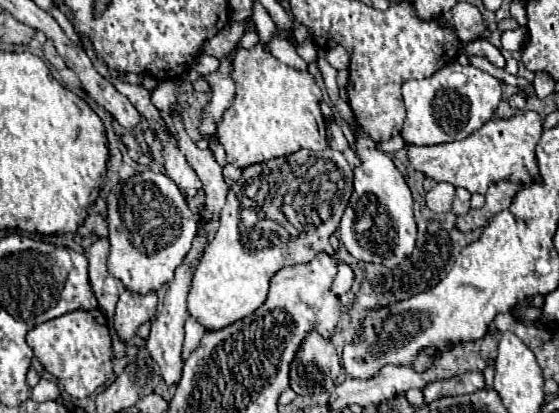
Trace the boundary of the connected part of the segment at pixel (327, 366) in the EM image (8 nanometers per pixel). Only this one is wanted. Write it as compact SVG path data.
M311 330L291 362L291 390L305 396L327 392L327 388L335 384L339 370L341 364L331 340L325 340L317 330Z

